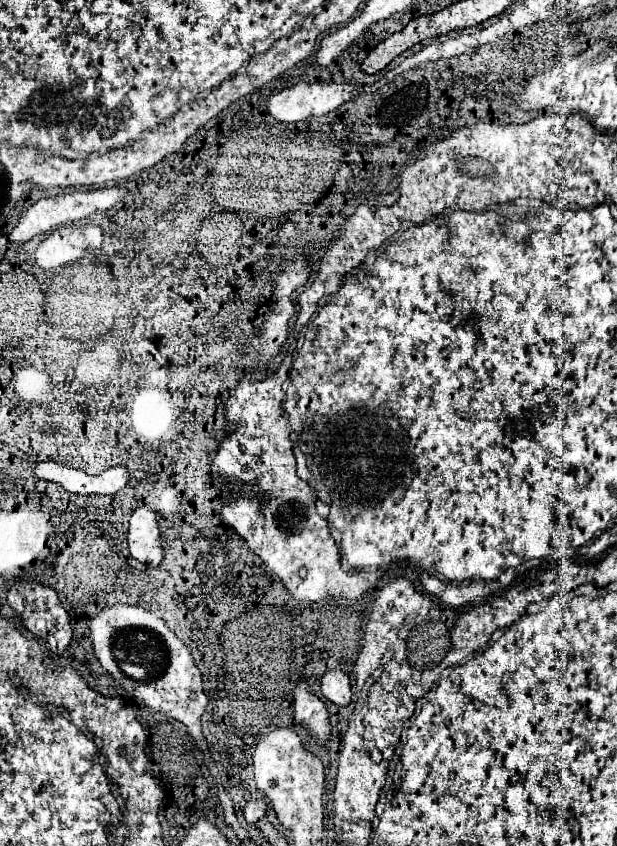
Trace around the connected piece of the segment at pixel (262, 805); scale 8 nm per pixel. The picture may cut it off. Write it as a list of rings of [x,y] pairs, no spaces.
[[[261,798],[259,800],[249,800],[247,806],[243,808],[243,814],[245,814],[245,820],[247,822],[261,820],[265,816],[265,812],[267,812],[267,802],[261,800]]]

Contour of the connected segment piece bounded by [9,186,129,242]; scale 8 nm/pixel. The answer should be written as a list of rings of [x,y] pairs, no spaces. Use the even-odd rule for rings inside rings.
[[[101,188],[101,190],[91,190],[91,192],[73,192],[73,194],[63,194],[63,196],[55,196],[55,198],[45,198],[45,200],[39,200],[35,202],[23,216],[21,220],[17,222],[15,230],[9,234],[11,242],[25,242],[25,240],[31,240],[33,236],[37,234],[43,234],[43,232],[49,232],[51,228],[55,226],[61,226],[61,224],[69,224],[69,222],[75,222],[75,220],[83,220],[87,218],[89,214],[95,214],[95,212],[103,212],[111,206],[115,206],[119,200],[123,200],[127,196],[127,188]]]

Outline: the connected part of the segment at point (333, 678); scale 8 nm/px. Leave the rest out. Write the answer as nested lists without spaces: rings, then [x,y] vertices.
[[[329,670],[321,678],[321,694],[335,702],[337,706],[347,706],[351,702],[351,682],[341,670]]]

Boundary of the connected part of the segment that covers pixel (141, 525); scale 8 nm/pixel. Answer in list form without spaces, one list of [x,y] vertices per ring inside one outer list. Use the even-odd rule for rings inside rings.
[[[149,506],[137,508],[131,516],[131,526],[127,534],[131,556],[149,566],[159,566],[165,554],[163,536],[157,520],[159,514]]]

